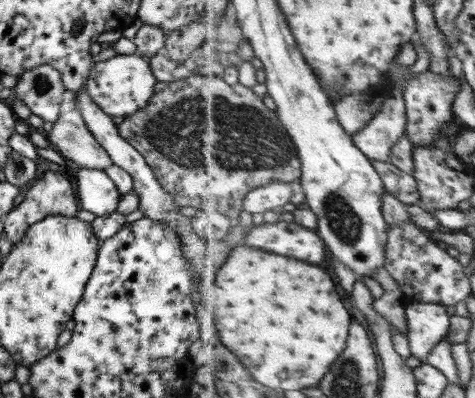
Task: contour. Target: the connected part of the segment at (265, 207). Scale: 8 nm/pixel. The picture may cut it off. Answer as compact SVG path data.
M290 181L271 182L249 192L243 202L243 208L251 214L257 214L257 212L263 214L263 212L269 212L273 208L289 204L291 196L296 192Z

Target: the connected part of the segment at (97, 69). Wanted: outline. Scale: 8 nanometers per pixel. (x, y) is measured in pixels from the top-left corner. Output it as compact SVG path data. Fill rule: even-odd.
M116 54L109 60L94 63L83 86L89 98L110 117L133 114L141 110L151 98L156 80L149 69L148 60L137 54Z

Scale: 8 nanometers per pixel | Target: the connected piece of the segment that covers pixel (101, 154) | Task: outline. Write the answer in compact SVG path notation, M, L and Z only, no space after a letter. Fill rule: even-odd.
M65 91L57 120L47 126L46 140L61 157L72 160L78 168L103 171L112 164L111 159L86 129L75 101L74 93Z

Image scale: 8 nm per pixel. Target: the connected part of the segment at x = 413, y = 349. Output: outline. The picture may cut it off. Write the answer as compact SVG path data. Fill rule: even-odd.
M432 302L406 304L408 346L412 355L421 361L431 356L451 331L451 316L447 307Z

